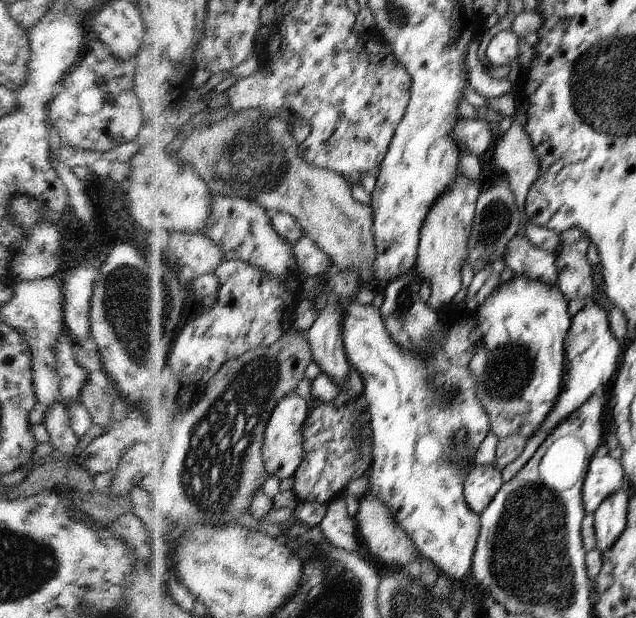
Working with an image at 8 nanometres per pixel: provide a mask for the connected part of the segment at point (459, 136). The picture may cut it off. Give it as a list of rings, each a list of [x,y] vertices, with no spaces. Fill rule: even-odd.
[[[459,118],[452,133],[457,147],[465,147],[469,153],[479,157],[489,149],[493,141],[489,123],[479,118],[465,118],[463,121]]]

